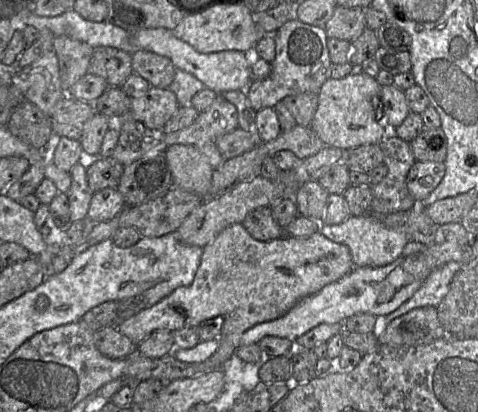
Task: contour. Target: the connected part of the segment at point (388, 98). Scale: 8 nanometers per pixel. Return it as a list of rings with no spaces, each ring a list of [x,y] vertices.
[[[393,85],[382,86],[378,95],[381,101],[381,118],[379,123],[382,127],[392,125],[398,127],[411,112],[404,91]]]

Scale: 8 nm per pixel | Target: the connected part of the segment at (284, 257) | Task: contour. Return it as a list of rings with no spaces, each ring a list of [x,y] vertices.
[[[241,223],[232,224],[223,229],[213,242],[203,247],[200,265],[190,285],[176,288],[158,303],[124,320],[117,330],[134,344],[139,345],[154,332],[198,327],[206,320],[222,317],[224,324],[218,337],[219,347],[209,358],[213,369],[220,370],[239,347],[243,332],[256,324],[282,317],[300,300],[340,280],[354,268],[349,248],[331,241],[320,232],[305,237],[284,235],[270,241],[259,241],[253,238]]]

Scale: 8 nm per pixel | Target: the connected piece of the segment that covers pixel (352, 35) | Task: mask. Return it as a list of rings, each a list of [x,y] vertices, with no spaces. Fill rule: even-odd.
[[[337,6],[324,30],[328,38],[354,41],[367,27],[365,10]]]

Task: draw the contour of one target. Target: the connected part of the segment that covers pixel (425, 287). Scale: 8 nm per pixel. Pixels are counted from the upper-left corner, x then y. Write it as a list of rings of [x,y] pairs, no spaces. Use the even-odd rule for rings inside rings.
[[[450,262],[434,269],[410,299],[387,316],[377,317],[378,329],[415,308],[437,308],[448,293],[450,283],[461,266],[462,264]]]

